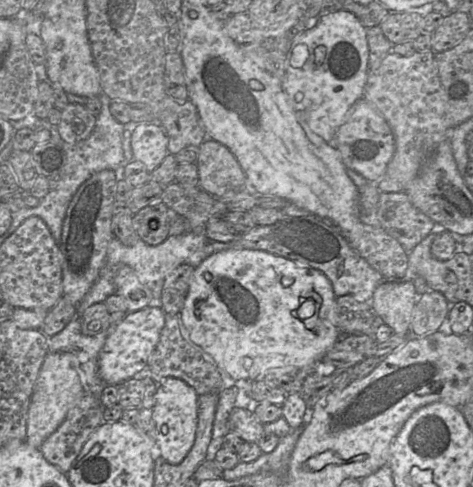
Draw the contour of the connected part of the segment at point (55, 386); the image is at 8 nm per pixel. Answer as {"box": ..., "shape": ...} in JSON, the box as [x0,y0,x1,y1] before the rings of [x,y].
{"box":[26,352,84,449],"shape":[[[48,352],[30,399],[26,428],[27,444],[39,449],[44,440],[61,425],[83,393],[84,387],[75,368],[75,356],[70,353]]]}

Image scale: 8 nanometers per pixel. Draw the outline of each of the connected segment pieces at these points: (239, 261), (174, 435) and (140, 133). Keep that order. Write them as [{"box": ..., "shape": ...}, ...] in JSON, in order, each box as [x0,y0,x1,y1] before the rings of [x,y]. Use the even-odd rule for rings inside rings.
[{"box":[178,248,342,381],"shape":[[[229,248],[212,254],[195,268],[178,318],[184,339],[198,346],[203,351],[203,357],[216,365],[224,377],[234,381],[256,380],[274,368],[311,368],[325,356],[342,336],[341,329],[337,327],[336,297],[330,280],[318,270],[303,267],[293,260],[260,250]]]},{"box":[152,377,198,464],"shape":[[[167,377],[157,387],[152,407],[155,427],[155,442],[162,457],[169,464],[181,463],[191,450],[198,422],[198,395],[195,390],[181,379]]]},{"box":[131,123,169,173],"shape":[[[139,123],[131,135],[133,158],[142,162],[151,173],[169,153],[168,142],[162,125]]]}]

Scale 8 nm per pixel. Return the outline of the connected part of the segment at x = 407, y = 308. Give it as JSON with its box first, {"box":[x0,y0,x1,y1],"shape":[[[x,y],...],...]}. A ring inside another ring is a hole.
{"box":[371,280,420,337],"shape":[[[384,280],[376,287],[371,305],[395,334],[408,337],[414,306],[420,299],[411,280]]]}

